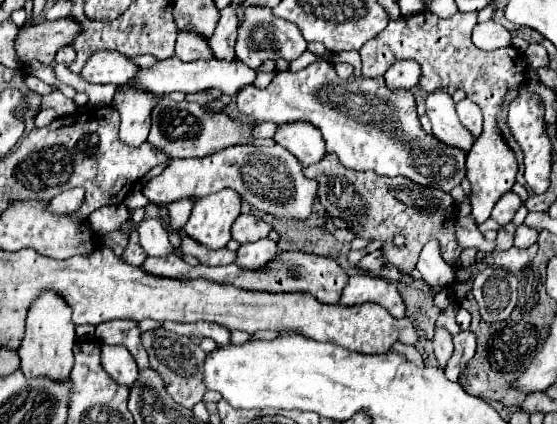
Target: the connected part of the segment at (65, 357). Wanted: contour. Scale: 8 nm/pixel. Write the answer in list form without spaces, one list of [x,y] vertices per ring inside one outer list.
[[[43,292],[35,302],[31,302],[31,310],[27,310],[27,330],[19,348],[21,368],[27,378],[31,376],[47,376],[53,380],[67,378],[73,366],[73,344],[75,344],[75,324],[71,322],[71,308],[59,294]]]

